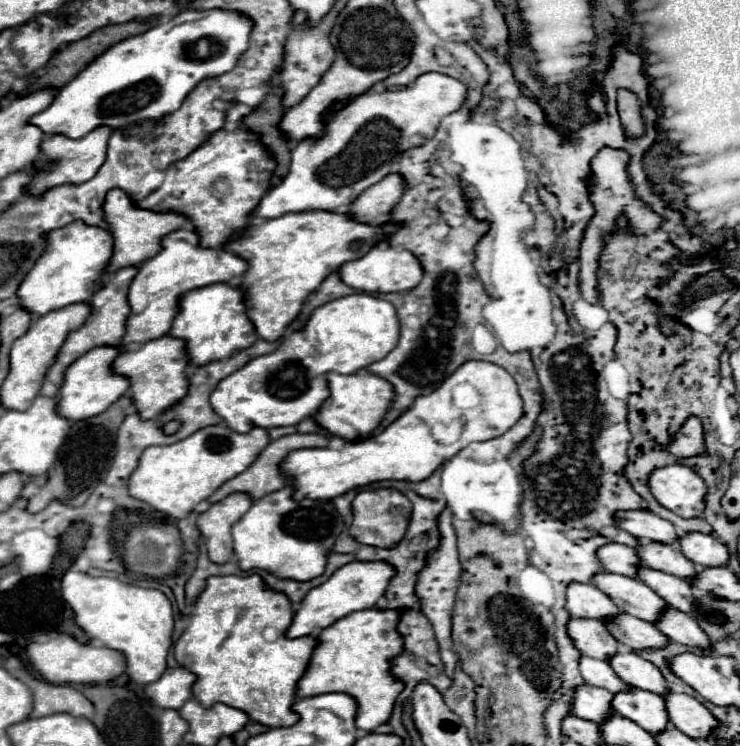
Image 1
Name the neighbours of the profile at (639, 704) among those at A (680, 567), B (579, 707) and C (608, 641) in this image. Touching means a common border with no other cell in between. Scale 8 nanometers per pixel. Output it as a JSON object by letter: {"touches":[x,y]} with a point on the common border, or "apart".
{"A":"apart","B":{"touches":[612,705]},"C":"apart"}

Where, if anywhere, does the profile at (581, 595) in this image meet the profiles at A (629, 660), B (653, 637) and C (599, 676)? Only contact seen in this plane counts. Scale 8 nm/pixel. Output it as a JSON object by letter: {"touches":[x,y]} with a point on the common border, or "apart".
{"A":"apart","B":{"touches":[616,618]},"C":"apart"}

